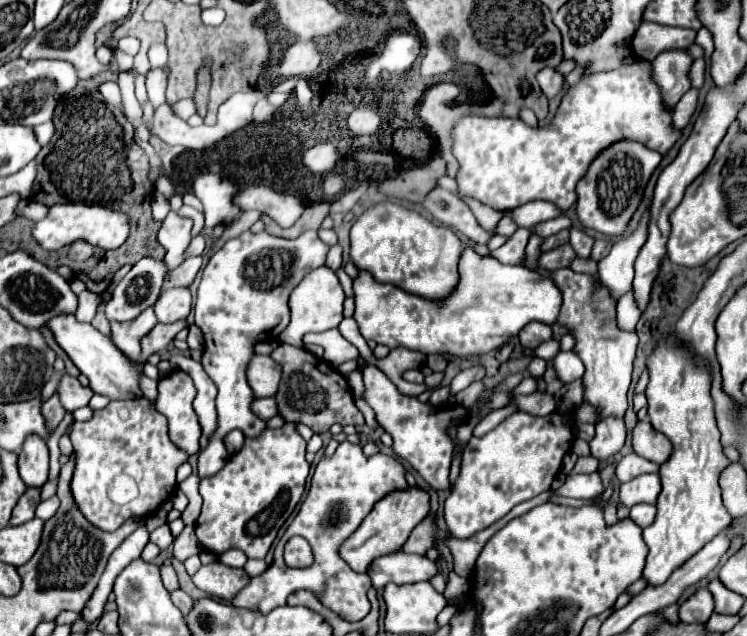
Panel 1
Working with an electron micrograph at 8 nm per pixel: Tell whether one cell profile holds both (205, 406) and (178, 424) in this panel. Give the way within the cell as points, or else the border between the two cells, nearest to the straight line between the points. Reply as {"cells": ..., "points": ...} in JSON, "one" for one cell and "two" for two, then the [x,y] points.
{"cells":"two","points":[[171,369],[183,369],[193,379],[193,384],[196,388],[193,408],[197,413],[202,433]]}

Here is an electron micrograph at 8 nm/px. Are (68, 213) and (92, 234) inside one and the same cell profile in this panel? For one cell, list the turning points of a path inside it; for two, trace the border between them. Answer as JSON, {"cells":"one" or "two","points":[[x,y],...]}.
{"cells":"one","points":[[79,222]]}

